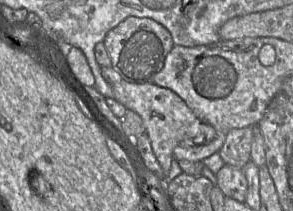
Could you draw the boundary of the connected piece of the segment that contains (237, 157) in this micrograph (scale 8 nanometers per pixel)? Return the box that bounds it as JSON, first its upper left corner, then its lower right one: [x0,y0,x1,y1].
[219,127,254,169]

